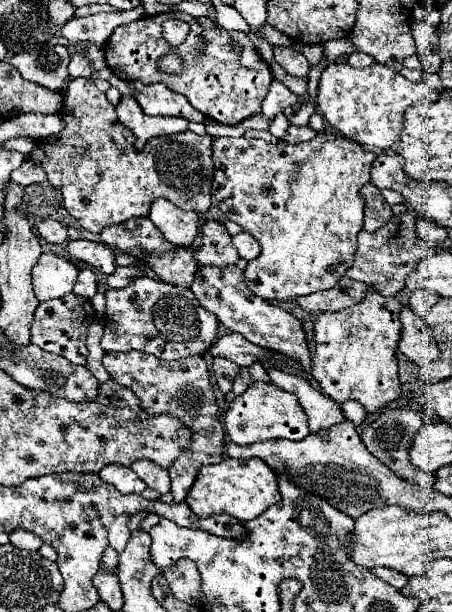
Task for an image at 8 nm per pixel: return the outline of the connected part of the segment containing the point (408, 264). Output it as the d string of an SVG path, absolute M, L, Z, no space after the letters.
M407 212L403 216L393 216L387 222L387 226L383 226L375 234L361 230L357 236L355 262L347 270L347 276L353 280L371 284L381 296L395 296L399 290L403 290L407 276L419 266L419 262L423 258L427 258L435 252L427 242L421 242L415 236L415 220L417 220L417 216Z

